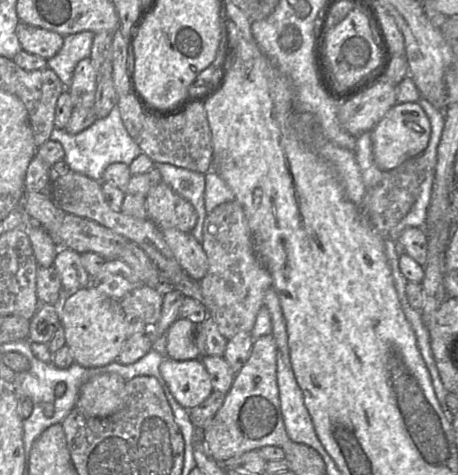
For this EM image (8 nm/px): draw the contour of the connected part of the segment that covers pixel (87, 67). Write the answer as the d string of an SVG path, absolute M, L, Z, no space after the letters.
M90 57L82 59L75 67L72 84L66 88L75 107L93 107L97 90L97 73Z

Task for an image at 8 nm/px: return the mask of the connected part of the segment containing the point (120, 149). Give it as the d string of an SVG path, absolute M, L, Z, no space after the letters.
M117 106L106 117L98 119L78 134L70 134L63 128L54 128L50 140L57 141L62 145L65 151L64 160L70 170L96 181L102 181L104 171L110 164L124 163L129 165L143 153L137 142L128 134Z

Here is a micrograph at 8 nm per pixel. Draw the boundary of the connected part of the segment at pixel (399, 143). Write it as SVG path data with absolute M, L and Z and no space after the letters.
M417 102L396 103L372 130L373 157L377 167L388 171L406 160L419 156L430 138L430 123Z

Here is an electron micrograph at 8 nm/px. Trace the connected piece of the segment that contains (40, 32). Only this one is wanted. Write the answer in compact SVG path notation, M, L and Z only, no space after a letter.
M19 21L16 35L23 50L50 59L63 46L64 36L44 28Z

